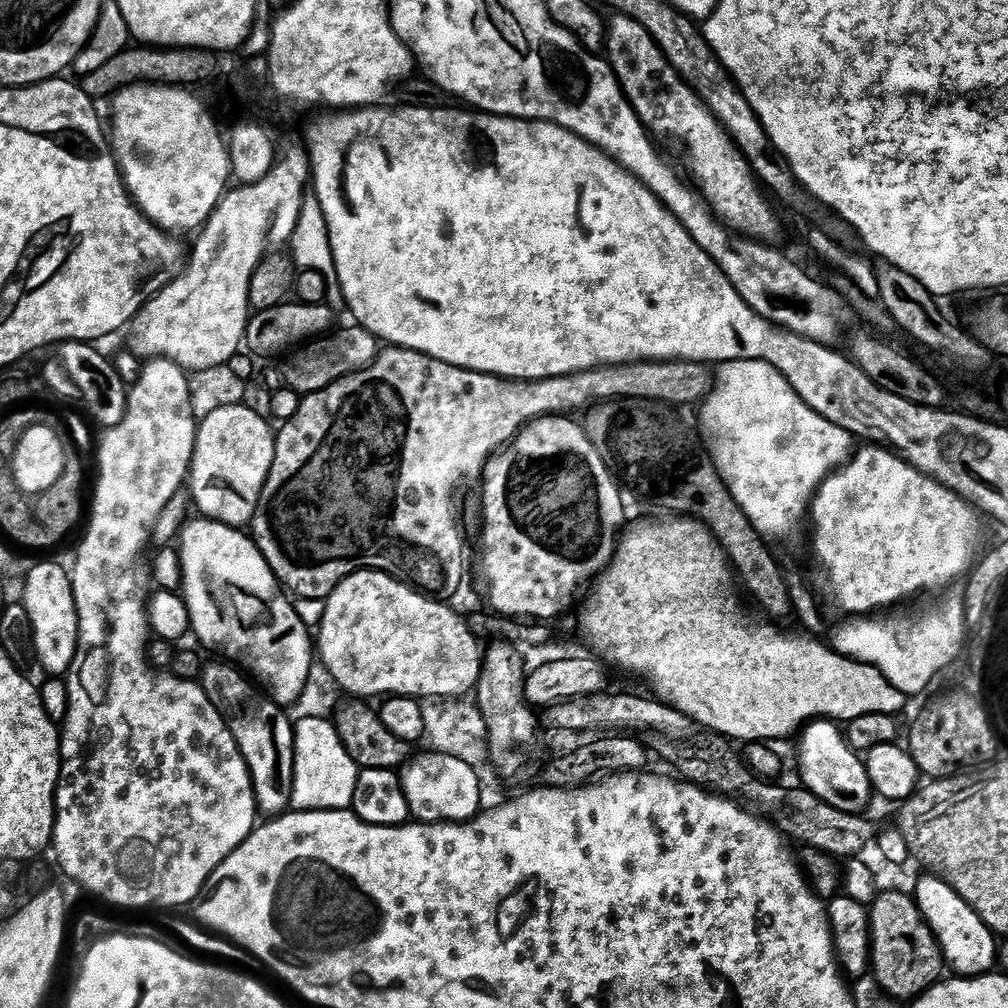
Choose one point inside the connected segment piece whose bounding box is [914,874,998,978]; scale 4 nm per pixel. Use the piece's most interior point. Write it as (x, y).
(966, 942)

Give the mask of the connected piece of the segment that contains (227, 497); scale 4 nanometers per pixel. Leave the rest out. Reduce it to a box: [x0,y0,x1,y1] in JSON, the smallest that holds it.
[190,402,276,526]

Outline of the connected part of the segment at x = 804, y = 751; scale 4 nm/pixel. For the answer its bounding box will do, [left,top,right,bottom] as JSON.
[798,718,874,813]

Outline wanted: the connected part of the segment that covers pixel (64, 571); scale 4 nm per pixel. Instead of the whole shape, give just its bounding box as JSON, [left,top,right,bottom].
[22,560,80,677]

